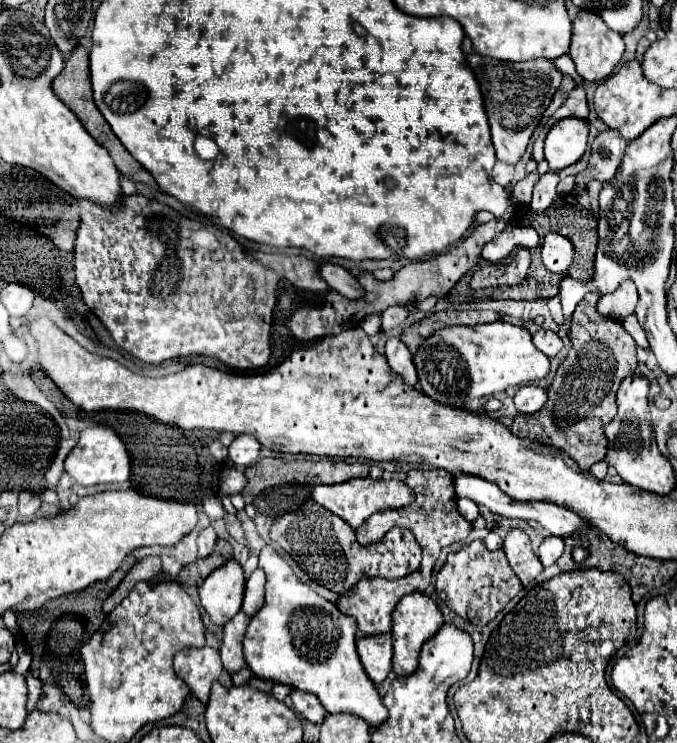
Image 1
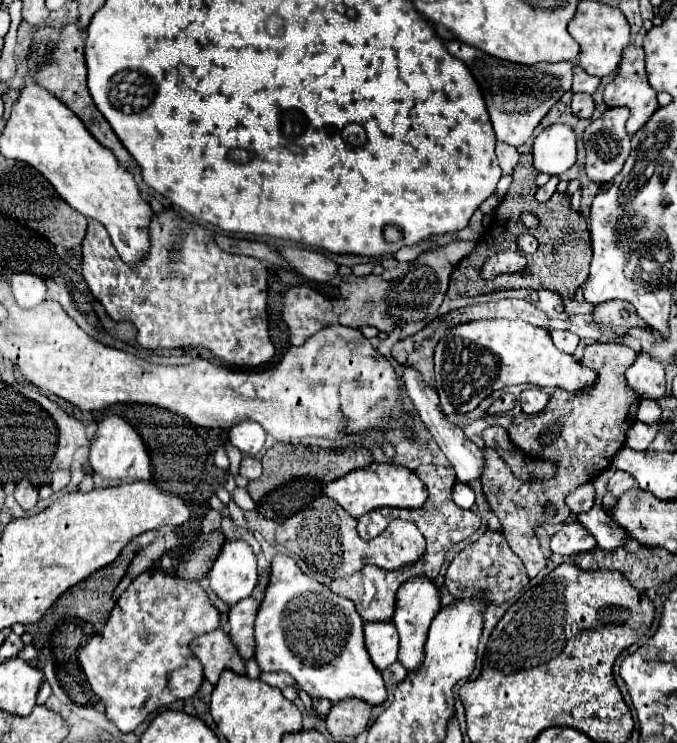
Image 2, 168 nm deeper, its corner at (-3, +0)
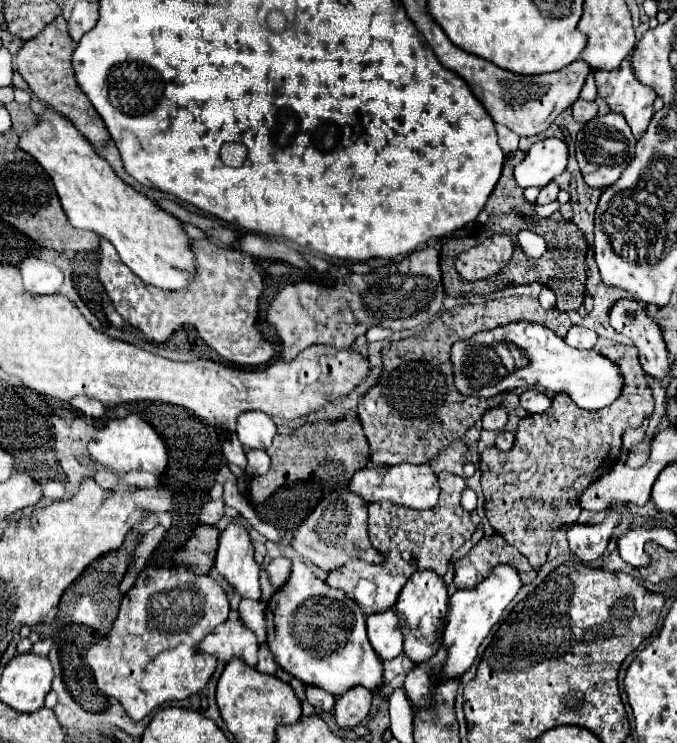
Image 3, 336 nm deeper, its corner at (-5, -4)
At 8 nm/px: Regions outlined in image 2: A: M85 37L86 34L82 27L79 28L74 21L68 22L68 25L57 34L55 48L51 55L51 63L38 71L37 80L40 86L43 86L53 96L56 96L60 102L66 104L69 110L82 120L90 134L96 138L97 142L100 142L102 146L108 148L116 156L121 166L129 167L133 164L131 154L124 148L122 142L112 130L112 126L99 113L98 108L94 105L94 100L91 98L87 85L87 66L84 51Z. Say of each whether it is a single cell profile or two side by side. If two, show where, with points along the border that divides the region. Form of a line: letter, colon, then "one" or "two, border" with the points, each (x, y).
A: one

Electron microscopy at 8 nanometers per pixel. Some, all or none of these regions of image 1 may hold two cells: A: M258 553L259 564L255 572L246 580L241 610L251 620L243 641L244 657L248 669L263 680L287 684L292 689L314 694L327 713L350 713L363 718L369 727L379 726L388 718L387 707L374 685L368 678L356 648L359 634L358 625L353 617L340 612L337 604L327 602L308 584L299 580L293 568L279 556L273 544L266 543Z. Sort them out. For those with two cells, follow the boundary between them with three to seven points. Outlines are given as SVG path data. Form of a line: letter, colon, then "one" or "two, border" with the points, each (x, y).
A: two, border (259, 567), (264, 571), (265, 575), (264, 597), (262, 605), (252, 617)

